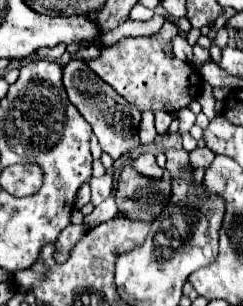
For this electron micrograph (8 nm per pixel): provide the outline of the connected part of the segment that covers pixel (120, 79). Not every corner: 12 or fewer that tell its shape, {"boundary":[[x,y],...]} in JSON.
{"boundary":[[178,34],[124,38],[88,66],[140,112],[196,98],[190,62],[168,56]]}

